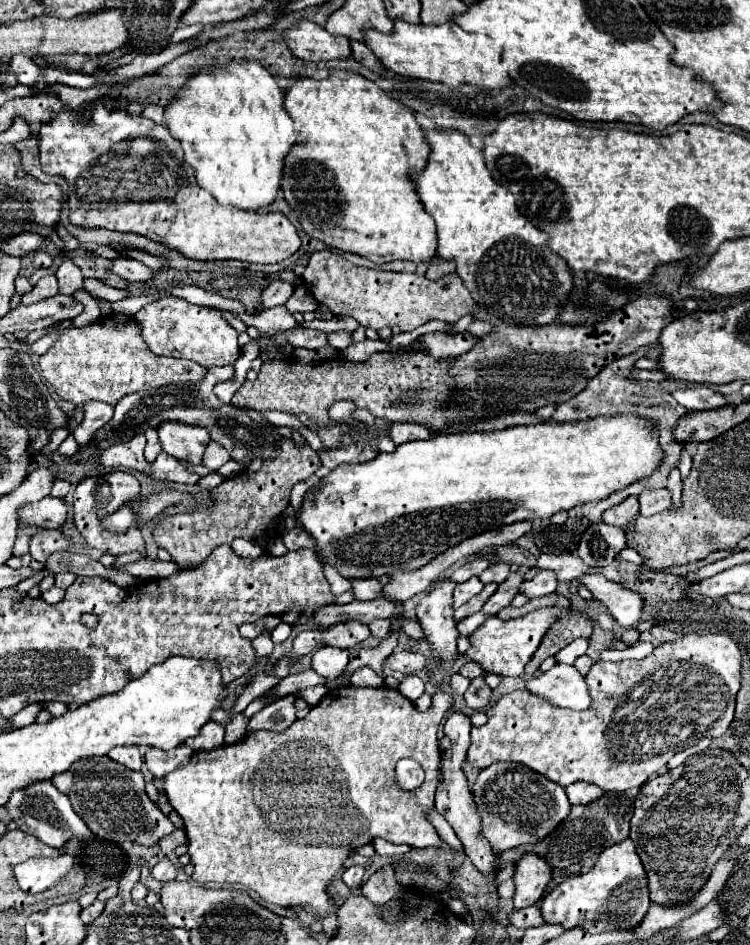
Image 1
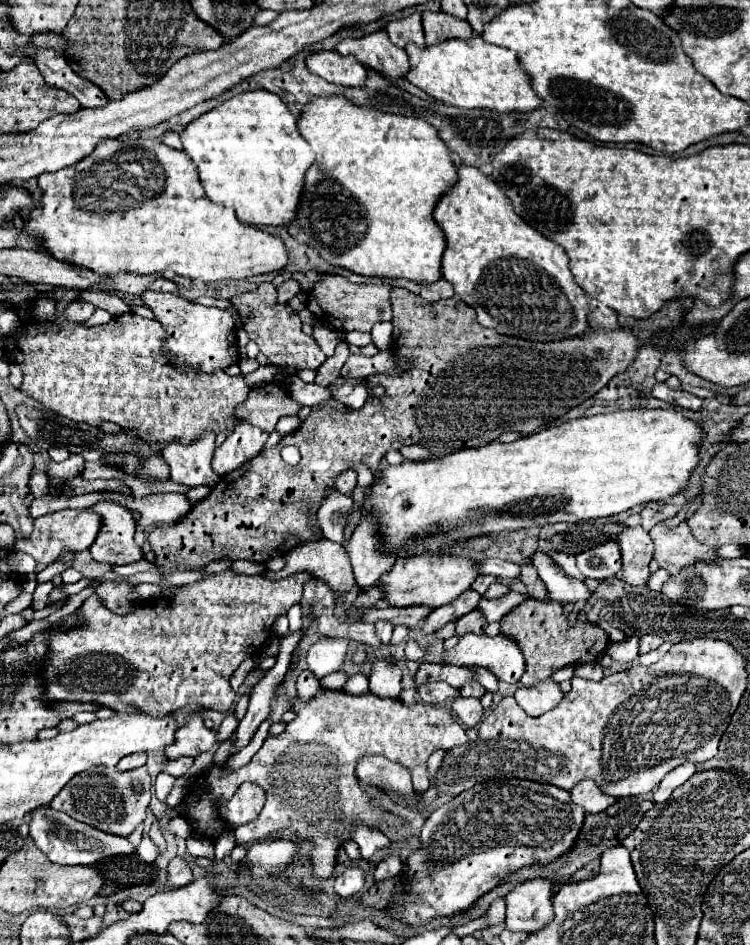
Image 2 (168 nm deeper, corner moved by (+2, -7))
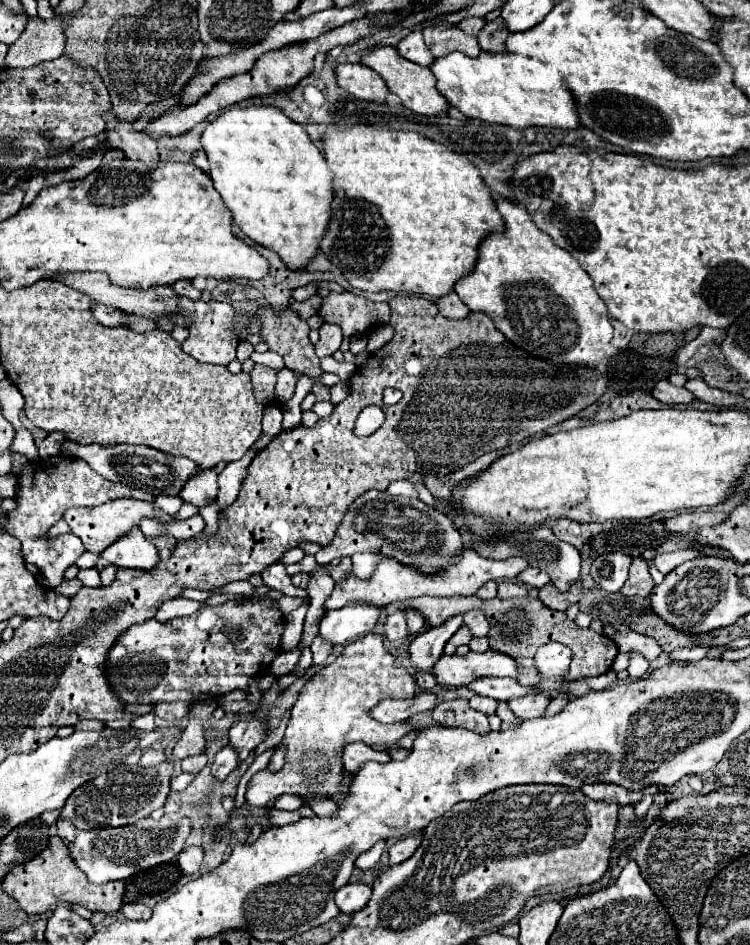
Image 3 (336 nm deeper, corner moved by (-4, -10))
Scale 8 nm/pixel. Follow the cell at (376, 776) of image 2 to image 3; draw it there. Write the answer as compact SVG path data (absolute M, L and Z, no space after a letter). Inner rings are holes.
M348 744L344 746L342 752L342 766L346 772L356 772L360 768L360 764L368 762L368 760L376 760L376 762L390 762L390 756L386 752L376 752L366 744Z

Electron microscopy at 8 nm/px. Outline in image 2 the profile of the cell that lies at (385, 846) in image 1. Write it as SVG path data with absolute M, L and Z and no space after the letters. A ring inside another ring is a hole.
M358 827L352 837L358 843L360 853L362 853L364 859L370 859L374 853L390 847L390 839L384 833L380 833L380 831L368 831L366 827Z

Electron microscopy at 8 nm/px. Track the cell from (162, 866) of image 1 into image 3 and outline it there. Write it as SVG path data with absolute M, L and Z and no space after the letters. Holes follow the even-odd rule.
M190 846L190 848L184 848L178 856L178 862L180 862L180 868L184 874L196 874L200 870L200 864L202 864L202 856L204 856L204 848L202 846Z

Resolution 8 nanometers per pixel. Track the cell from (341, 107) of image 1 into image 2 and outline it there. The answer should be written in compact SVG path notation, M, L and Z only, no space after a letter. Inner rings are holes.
M342 95L314 97L314 101L302 107L296 125L316 153L314 165L306 171L296 211L296 223L308 235L308 243L328 263L360 275L402 277L418 283L436 281L442 275L440 259L446 249L446 239L432 217L432 209L436 205L434 201L456 183L456 165L448 157L448 147L436 129L420 117L350 105Z

